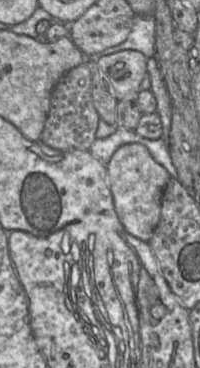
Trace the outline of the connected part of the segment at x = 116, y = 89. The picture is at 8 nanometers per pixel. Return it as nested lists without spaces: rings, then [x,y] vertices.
[[[136,50],[100,56],[97,68],[107,90],[118,100],[136,99],[147,73],[147,58]]]

